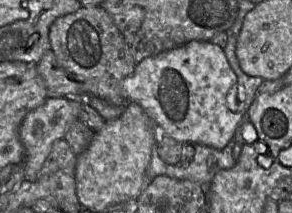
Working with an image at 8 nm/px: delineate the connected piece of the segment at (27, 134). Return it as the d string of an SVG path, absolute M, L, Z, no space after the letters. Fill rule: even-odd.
M47 98L43 105L30 111L25 116L20 126L20 139L25 150L22 165L26 180L36 181L39 178L39 172L54 142L64 139L70 125L75 121L79 121L79 105L81 104L82 99L79 98Z

